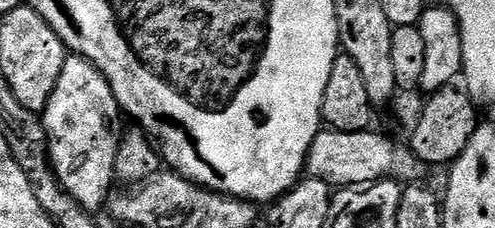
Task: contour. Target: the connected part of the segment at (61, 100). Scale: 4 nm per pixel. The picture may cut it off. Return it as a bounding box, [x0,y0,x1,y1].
[41,53,121,212]

